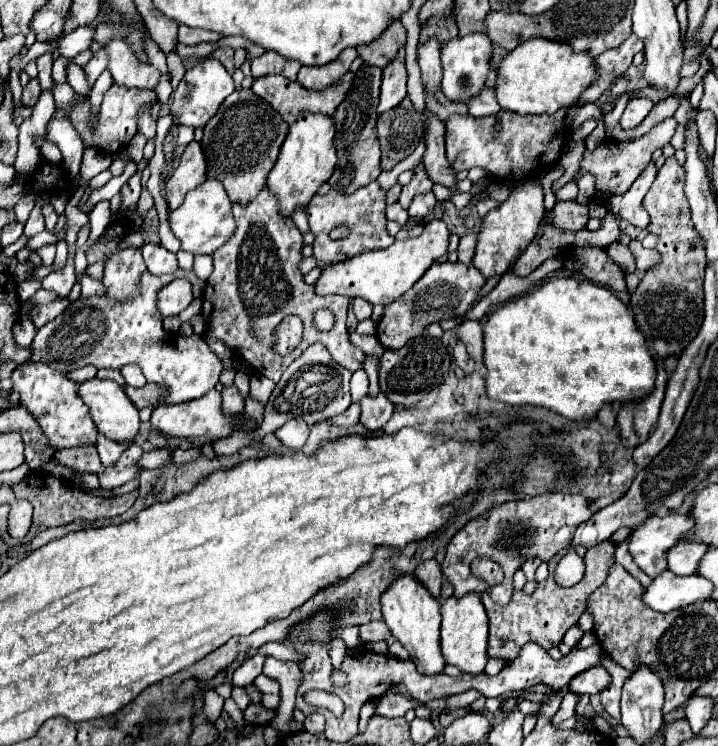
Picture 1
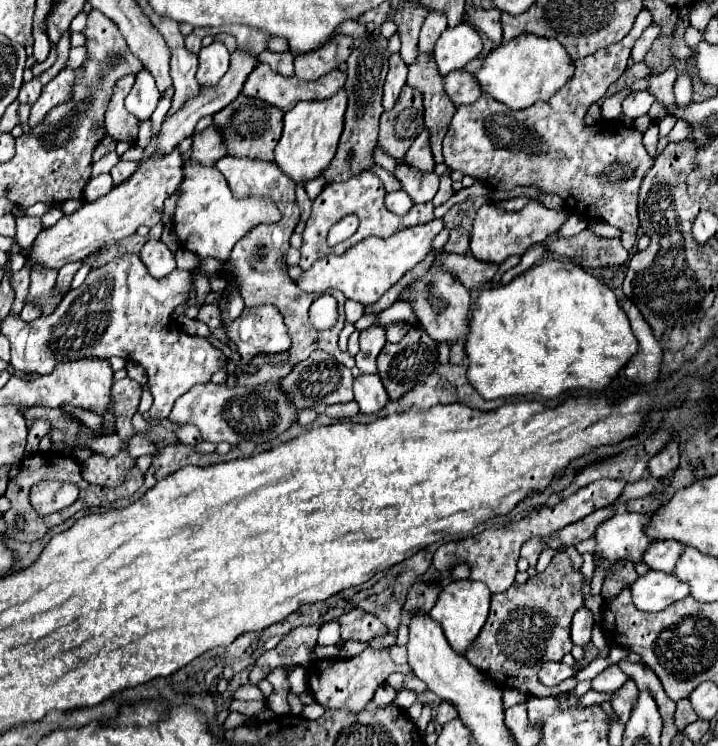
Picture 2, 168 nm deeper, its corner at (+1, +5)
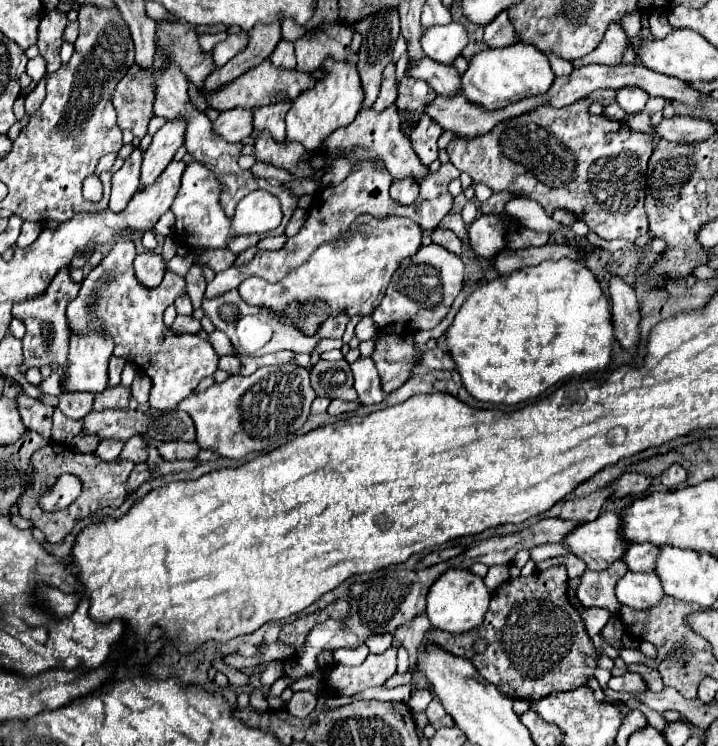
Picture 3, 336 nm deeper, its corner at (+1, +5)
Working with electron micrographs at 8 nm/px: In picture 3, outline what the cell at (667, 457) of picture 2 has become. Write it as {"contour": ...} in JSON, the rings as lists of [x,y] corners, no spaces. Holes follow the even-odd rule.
{"contour":[[[674,463],[672,467],[668,467],[662,475],[660,475],[660,481],[668,487],[668,489],[674,489],[674,487],[678,487],[678,483],[682,483],[684,479],[686,479],[686,469],[682,467],[682,465],[678,465],[678,463]]]}

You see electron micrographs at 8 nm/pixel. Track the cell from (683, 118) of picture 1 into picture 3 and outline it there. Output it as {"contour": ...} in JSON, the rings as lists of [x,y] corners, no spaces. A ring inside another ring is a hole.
{"contour":[[[613,102],[604,107],[602,114],[607,118],[616,121],[622,121],[627,116],[626,112],[618,105],[617,102]]]}

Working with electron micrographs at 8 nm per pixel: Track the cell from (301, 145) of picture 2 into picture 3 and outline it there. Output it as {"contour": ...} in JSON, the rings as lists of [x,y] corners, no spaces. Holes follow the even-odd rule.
{"contour":[[[328,59],[324,63],[324,69],[328,71],[328,75],[320,79],[316,87],[304,91],[292,103],[286,115],[286,143],[300,143],[308,153],[320,151],[324,139],[328,139],[328,135],[336,131],[336,127],[346,127],[348,123],[352,123],[364,99],[364,91],[360,87],[360,77],[354,63]]]}

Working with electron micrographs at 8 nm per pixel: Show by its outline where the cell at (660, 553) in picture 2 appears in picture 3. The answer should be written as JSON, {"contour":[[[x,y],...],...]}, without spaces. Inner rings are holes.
{"contour":[[[630,543],[622,559],[630,571],[652,571],[656,565],[656,555],[660,555],[660,547],[652,543]]]}

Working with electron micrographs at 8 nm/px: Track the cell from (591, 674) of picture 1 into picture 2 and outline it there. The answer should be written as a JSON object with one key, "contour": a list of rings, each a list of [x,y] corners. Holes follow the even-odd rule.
{"contour":[[[612,665],[612,667],[604,669],[598,677],[592,679],[592,689],[604,691],[604,693],[614,693],[614,691],[618,691],[628,679],[630,679],[630,677],[628,677],[624,671],[620,671],[618,665]]]}

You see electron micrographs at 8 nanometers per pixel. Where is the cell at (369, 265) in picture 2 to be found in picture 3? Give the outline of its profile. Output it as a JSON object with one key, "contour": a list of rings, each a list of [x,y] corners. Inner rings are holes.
{"contour":[[[370,215],[358,217],[348,233],[336,241],[318,247],[310,259],[288,273],[278,283],[268,283],[260,277],[250,277],[242,281],[240,295],[250,305],[266,305],[274,311],[284,311],[290,301],[306,301],[306,299],[324,299],[328,301],[332,313],[346,311],[352,315],[372,315],[376,303],[384,297],[384,287],[388,287],[390,277],[396,267],[400,267],[400,259],[408,259],[416,255],[422,245],[422,227],[412,223],[406,217],[386,217],[374,219]]]}

